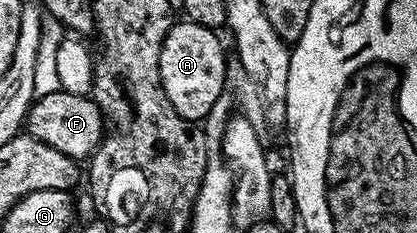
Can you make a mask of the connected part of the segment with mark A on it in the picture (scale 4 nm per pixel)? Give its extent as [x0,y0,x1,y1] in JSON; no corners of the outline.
[160,19,226,123]

